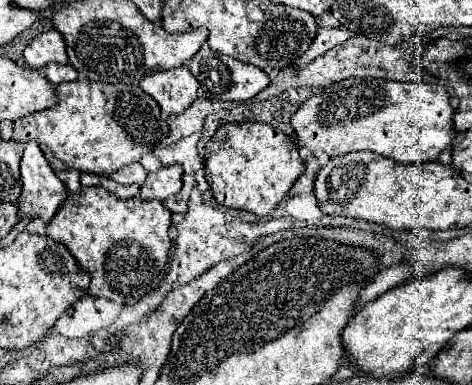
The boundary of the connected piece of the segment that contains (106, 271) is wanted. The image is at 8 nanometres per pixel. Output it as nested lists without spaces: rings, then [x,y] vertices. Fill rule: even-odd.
[[[82,187],[78,193],[68,195],[54,219],[48,223],[48,237],[66,245],[74,259],[78,259],[78,267],[84,267],[84,271],[90,273],[90,297],[104,297],[120,305],[134,305],[144,295],[152,293],[164,279],[164,265],[170,251],[170,217],[172,213],[160,201],[140,201],[138,197],[122,200],[102,187]]]

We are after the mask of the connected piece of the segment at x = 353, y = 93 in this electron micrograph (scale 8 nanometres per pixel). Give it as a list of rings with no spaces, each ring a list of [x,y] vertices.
[[[354,77],[332,83],[330,87],[316,93],[312,99],[304,101],[300,109],[292,115],[290,123],[296,133],[296,143],[300,147],[308,147],[312,153],[326,153],[328,157],[340,157],[352,151],[374,151],[398,163],[428,163],[438,159],[438,155],[452,145],[456,137],[452,129],[452,117],[454,109],[448,101],[448,91],[442,85]]]

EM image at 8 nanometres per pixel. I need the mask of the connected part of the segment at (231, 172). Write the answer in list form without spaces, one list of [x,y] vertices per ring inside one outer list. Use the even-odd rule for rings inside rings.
[[[226,123],[222,125],[214,137],[206,143],[206,155],[204,155],[204,175],[210,185],[210,191],[214,199],[220,205],[226,205],[230,209],[242,209],[250,211],[254,215],[266,217],[270,211],[286,197],[286,193],[292,189],[294,181],[302,175],[304,161],[298,155],[298,145],[290,141],[280,129],[274,129],[266,123]]]

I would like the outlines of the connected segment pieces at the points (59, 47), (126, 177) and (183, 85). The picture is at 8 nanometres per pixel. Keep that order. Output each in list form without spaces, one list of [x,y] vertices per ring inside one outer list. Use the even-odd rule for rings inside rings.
[[[50,29],[34,37],[30,45],[24,49],[24,61],[32,69],[42,69],[52,61],[66,65],[68,55],[66,55],[66,45],[62,35],[56,29]]]
[[[130,163],[128,167],[124,167],[122,171],[118,171],[116,175],[110,175],[114,181],[122,183],[122,185],[142,185],[146,181],[146,169],[140,165],[140,163]]]
[[[186,65],[168,71],[156,71],[140,81],[144,93],[156,99],[164,113],[182,113],[196,101],[198,81]]]

